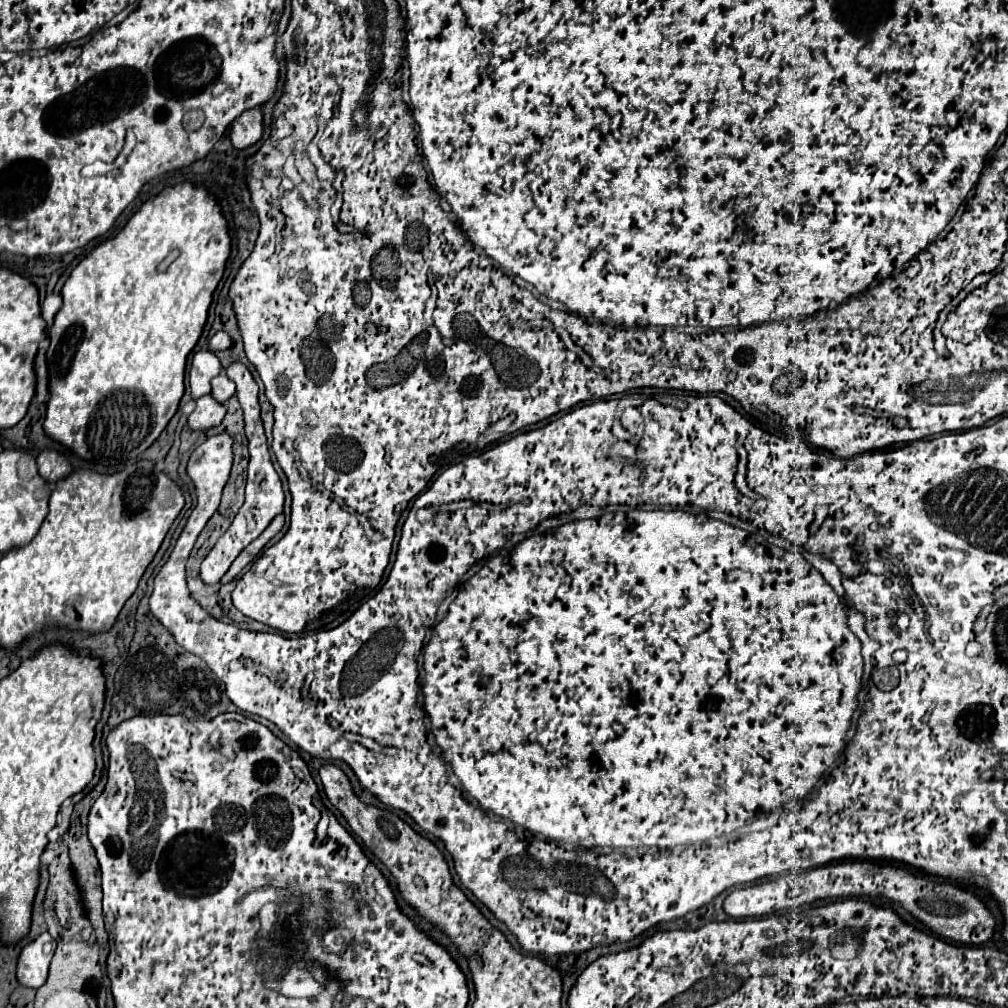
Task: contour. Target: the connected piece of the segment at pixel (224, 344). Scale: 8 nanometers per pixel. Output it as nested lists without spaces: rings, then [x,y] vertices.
[[[217,332],[215,336],[211,336],[211,340],[209,340],[209,350],[213,350],[213,352],[217,352],[217,350],[227,350],[231,346],[231,338],[229,338],[229,334],[225,334],[225,332]]]

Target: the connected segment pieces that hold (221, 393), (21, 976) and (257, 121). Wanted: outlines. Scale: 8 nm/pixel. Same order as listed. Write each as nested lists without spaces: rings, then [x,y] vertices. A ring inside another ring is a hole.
[[[221,372],[217,378],[211,380],[211,396],[217,402],[227,402],[231,396],[235,394],[235,384],[225,376],[225,372]]]
[[[45,932],[21,950],[21,956],[17,962],[17,980],[21,986],[37,990],[45,984],[47,968],[55,948],[57,948],[55,938],[49,932]]]
[[[251,108],[231,124],[231,142],[235,148],[247,148],[255,144],[263,134],[263,114],[259,108]]]

